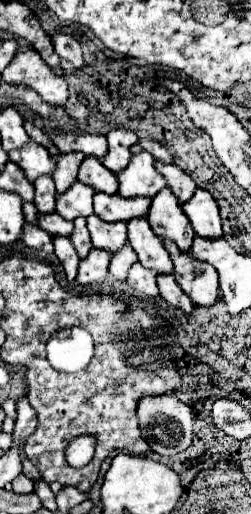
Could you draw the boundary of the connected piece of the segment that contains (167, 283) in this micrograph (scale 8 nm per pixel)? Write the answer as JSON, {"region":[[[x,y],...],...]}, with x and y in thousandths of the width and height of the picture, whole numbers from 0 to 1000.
{"region":[[[633,533],[625,537],[625,553],[633,553],[633,568],[641,580],[697,603],[713,603],[721,611],[769,611],[777,595],[761,591],[761,584],[737,576],[737,568],[713,560],[713,553],[697,549],[697,541],[681,533]]]}

